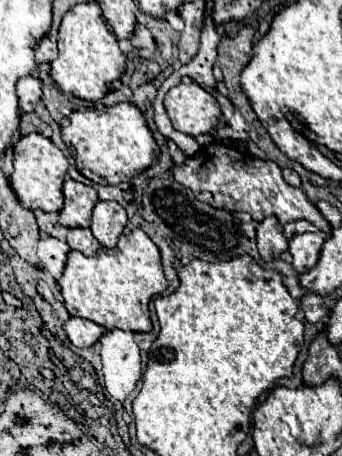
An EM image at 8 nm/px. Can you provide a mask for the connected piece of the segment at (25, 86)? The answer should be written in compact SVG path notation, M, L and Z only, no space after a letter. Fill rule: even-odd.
M25 76L17 82L17 96L23 112L33 112L41 100L41 80L33 76Z

